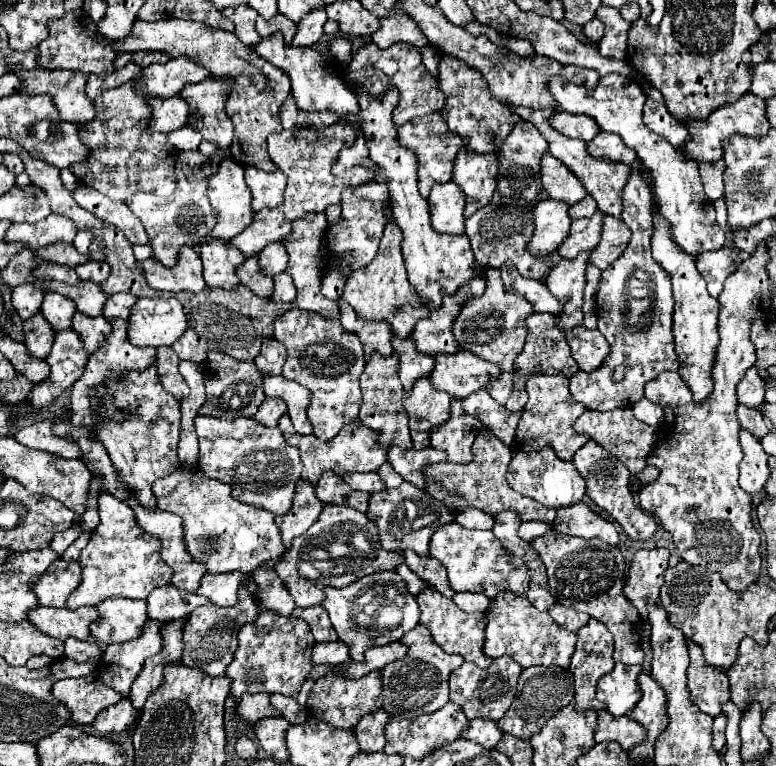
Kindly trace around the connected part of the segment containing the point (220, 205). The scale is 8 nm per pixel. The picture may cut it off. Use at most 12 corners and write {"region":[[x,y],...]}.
{"region":[[231,157],[209,177],[217,223],[199,245],[229,241],[249,225],[251,193]]}

